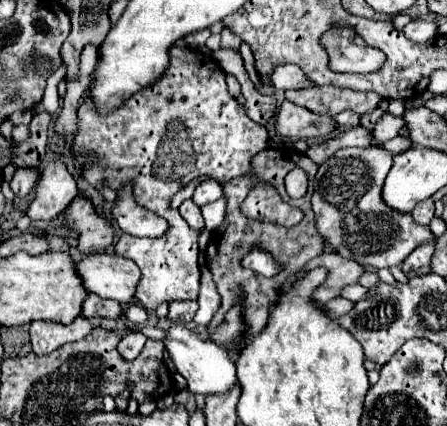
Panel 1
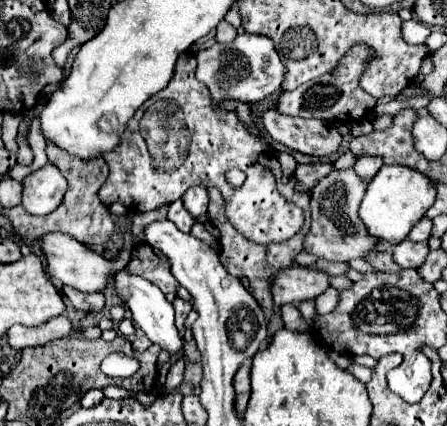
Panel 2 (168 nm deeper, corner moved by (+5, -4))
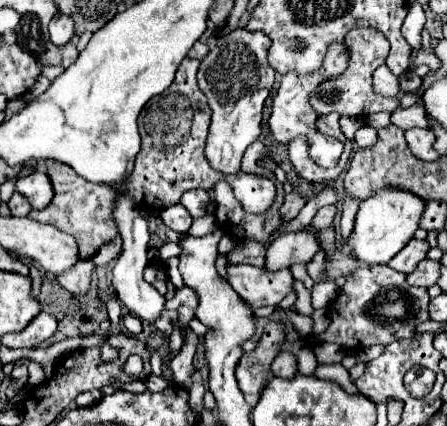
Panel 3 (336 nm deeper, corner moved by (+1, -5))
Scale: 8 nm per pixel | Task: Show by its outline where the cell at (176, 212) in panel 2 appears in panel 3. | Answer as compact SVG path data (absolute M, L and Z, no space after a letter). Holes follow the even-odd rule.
M173 204L173 206L165 208L165 210L161 210L159 218L163 220L165 226L169 226L171 230L175 230L179 234L185 234L189 230L191 222L193 222L193 218L189 216L189 212L185 210L183 204Z

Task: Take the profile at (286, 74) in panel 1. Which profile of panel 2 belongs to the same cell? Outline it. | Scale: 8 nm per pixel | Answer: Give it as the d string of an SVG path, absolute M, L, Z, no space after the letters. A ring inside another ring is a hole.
M243 33L237 35L235 41L229 43L229 47L221 47L221 43L215 43L213 47L199 51L195 57L197 57L197 79L209 87L215 105L219 105L221 99L255 103L263 101L265 97L271 97L273 93L283 91L287 71L285 65L279 61L279 55L269 37Z

